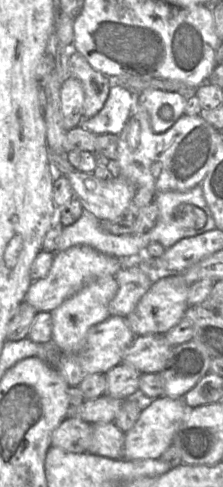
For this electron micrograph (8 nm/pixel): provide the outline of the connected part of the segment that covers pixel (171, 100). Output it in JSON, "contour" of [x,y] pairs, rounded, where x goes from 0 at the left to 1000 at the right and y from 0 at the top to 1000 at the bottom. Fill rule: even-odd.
{"contour":[[[668,181],[614,199],[614,214],[668,236],[695,273],[731,273],[825,234],[839,201],[798,189]]]}

